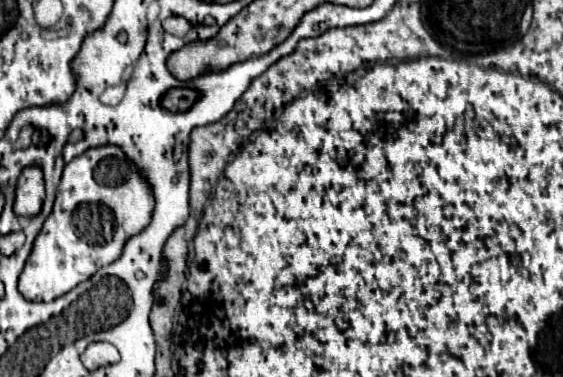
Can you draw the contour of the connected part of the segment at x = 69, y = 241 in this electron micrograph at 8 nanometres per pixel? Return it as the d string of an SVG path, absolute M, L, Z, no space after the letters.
M98 146L66 164L56 192L56 202L38 232L18 290L32 302L50 302L88 280L102 266L120 258L128 238L140 234L152 220L154 198L150 182L120 146Z

